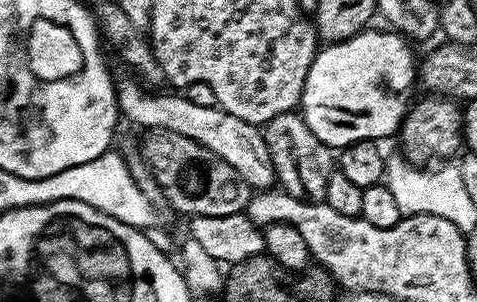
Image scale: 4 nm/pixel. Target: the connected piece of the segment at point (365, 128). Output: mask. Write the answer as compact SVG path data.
M393 29L373 30L363 30L342 43L322 46L307 73L299 114L305 119L308 129L330 149L340 149L368 139L382 141L381 139L387 138L388 135L396 136L409 112L409 94L413 91L413 82L416 84L419 79L418 56L413 56L413 51L409 48L410 40L405 35Z

